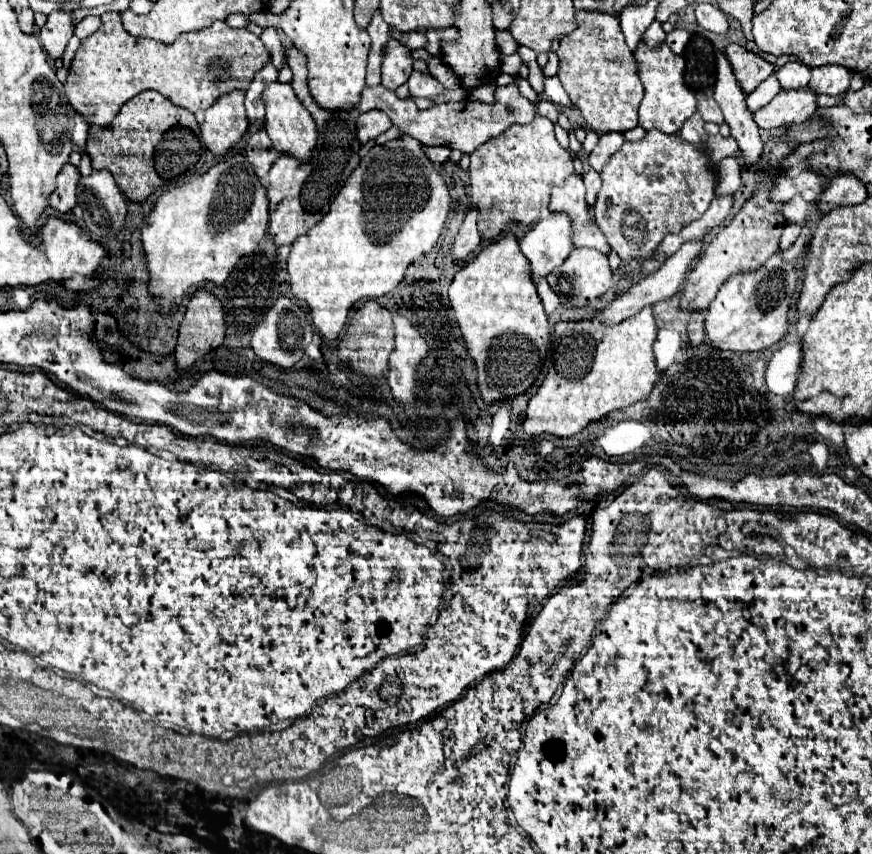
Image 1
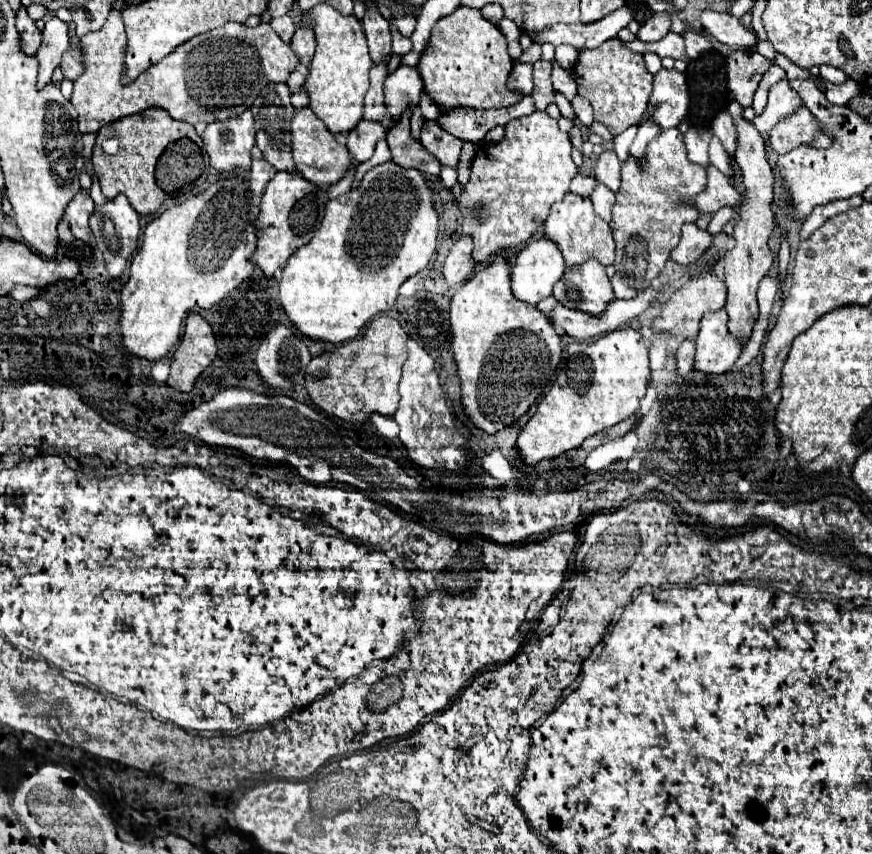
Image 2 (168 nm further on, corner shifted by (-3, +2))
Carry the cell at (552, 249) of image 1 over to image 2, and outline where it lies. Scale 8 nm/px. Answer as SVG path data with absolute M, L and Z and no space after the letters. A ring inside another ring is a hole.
M545 236L537 238L537 240L531 240L517 254L515 266L511 270L511 292L513 292L513 296L517 296L517 300L523 300L525 304L537 306L543 298L551 296L553 286L563 276L563 272L565 272L563 256L561 256L559 248L555 246L555 242L551 242Z

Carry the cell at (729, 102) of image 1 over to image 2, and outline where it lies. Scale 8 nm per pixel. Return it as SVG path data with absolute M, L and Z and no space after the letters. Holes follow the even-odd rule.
M731 100L729 108L731 116L735 118L735 126L739 132L739 146L735 152L735 162L741 168L743 174L743 186L745 186L745 196L739 206L739 220L735 220L735 230L733 230L733 248L725 254L725 286L727 286L727 314L729 314L729 332L743 344L753 330L753 324L757 322L759 310L757 310L757 284L761 278L771 270L773 266L773 252L767 246L769 234L775 228L773 222L773 168L767 162L767 152L765 152L765 140L763 136L755 130L755 126L747 120L743 120L741 112L743 108Z

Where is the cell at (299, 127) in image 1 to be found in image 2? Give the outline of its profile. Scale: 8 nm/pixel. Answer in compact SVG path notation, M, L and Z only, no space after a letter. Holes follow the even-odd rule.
M311 108L295 110L293 124L291 124L291 134L293 134L293 158L297 162L297 168L301 170L303 178L309 180L315 186L333 186L337 184L353 164L349 152L345 146L341 146L335 136L329 132L329 128L311 112Z

